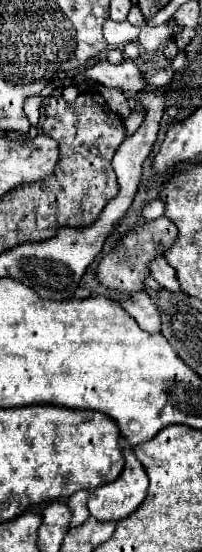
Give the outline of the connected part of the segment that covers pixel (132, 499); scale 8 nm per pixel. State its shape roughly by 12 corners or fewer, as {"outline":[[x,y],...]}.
{"outline":[[125,439],[123,473],[93,489],[89,513],[101,523],[129,517],[149,479]]}

